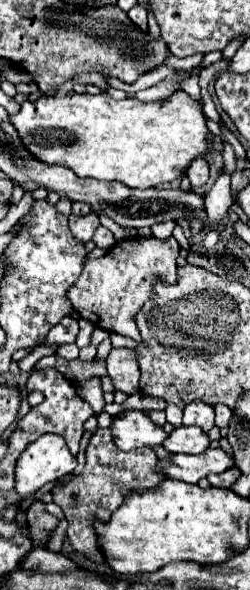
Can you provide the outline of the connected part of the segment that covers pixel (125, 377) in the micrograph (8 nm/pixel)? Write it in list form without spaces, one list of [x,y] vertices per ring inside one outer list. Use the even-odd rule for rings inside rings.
[[[112,348],[112,352],[106,358],[108,376],[112,378],[112,384],[116,390],[126,394],[138,392],[140,382],[140,366],[138,366],[138,354],[132,348]]]

